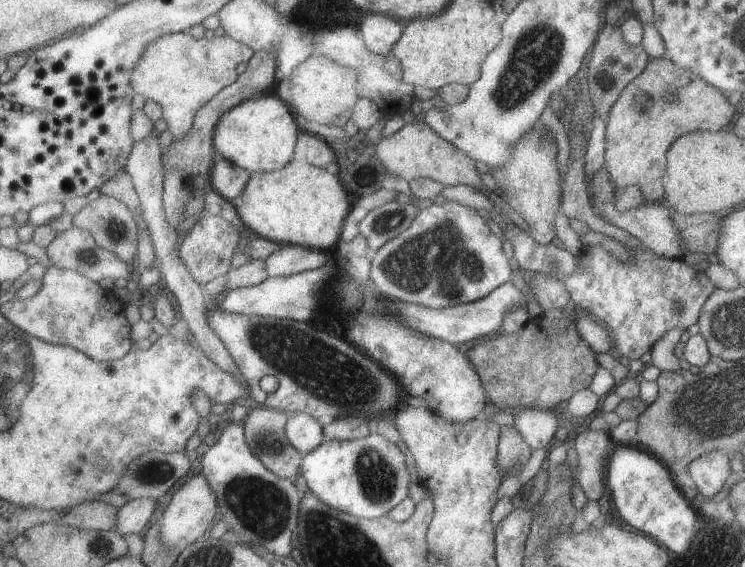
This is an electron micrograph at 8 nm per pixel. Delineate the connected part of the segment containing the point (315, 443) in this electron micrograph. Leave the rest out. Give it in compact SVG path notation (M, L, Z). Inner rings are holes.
M293 413L290 417L287 428L290 440L305 456L328 440L325 427L315 416L308 413Z

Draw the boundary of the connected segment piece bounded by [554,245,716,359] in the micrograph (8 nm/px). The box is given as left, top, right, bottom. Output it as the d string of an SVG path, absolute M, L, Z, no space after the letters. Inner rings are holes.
M586 246L577 256L581 264L579 270L570 276L554 275L558 277L569 290L570 296L582 313L589 314L608 330L614 346L613 357L627 356L629 359L640 358L650 351L654 343L668 330L679 326L686 330L696 323L700 311L706 299L716 290L713 282L704 273L688 266L683 258L669 259L658 256L655 252L646 248L635 250L634 264L622 264L612 257L612 253L602 246Z

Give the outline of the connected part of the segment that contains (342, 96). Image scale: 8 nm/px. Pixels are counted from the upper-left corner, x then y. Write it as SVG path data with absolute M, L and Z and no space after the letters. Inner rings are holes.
M316 54L310 60L302 63L290 78L290 92L292 94L292 106L296 106L294 112L300 112L308 121L319 122L323 125L337 126L346 128L346 124L353 119L357 104L359 103L360 94L358 94L358 80L360 74L356 69L347 67L346 65L336 62L334 59L327 57L325 54Z

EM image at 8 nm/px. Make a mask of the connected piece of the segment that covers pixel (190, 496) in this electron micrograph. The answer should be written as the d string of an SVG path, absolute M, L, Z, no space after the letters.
M204 472L186 482L173 496L170 505L162 516L163 539L167 547L180 547L186 550L191 544L203 538L204 534L216 523L216 516L221 513L220 497Z

